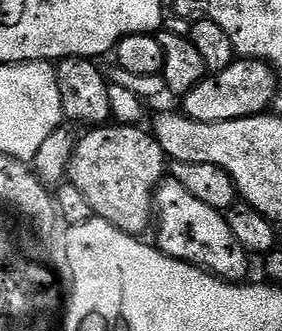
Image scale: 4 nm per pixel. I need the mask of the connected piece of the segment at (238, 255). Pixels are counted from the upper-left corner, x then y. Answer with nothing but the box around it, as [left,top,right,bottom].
[155,177,251,281]

